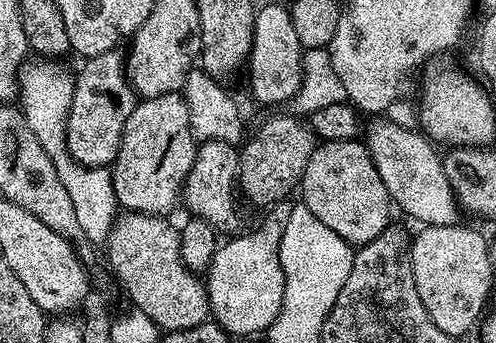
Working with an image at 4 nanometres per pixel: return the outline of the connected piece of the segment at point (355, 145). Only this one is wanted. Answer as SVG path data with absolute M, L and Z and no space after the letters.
M361 140L322 141L321 143L315 144L314 150L312 151L312 159L308 159L308 167L304 167L304 175L300 182L301 193L301 204L306 205L308 211L312 211L312 215L316 215L316 219L320 219L320 223L324 223L324 227L332 227L332 231L336 231L336 235L340 235L340 239L344 239L352 247L368 244L372 239L376 239L376 235L380 235L392 224L392 217L390 217L392 202L388 195L388 187L384 187L384 179L380 179L380 171L376 171L370 150L366 148Z

